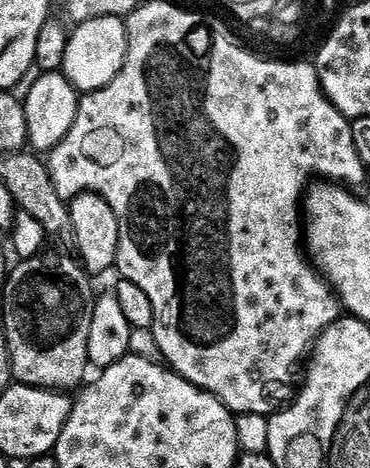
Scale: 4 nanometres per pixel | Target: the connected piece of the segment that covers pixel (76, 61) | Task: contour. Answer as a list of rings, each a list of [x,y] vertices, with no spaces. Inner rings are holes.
[[[119,16],[95,17],[83,21],[72,30],[74,32],[65,44],[65,52],[60,53],[60,71],[78,93],[88,94],[103,90],[103,86],[110,84],[119,74],[127,58],[129,39],[125,20]]]

